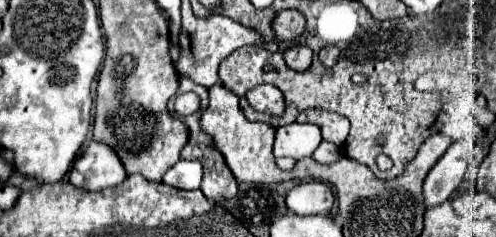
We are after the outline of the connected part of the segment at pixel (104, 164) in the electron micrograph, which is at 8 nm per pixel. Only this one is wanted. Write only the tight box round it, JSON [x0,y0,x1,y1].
[68,142,126,190]

